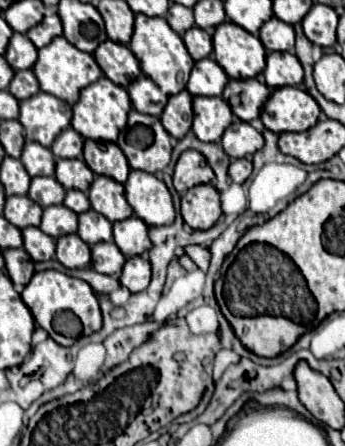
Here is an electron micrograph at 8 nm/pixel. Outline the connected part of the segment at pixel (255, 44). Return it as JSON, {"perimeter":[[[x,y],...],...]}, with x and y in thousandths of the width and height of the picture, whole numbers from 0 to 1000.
{"perimeter":[[[652,47],[617,74],[623,137],[675,177],[745,173],[768,155],[762,96],[704,61]]]}

